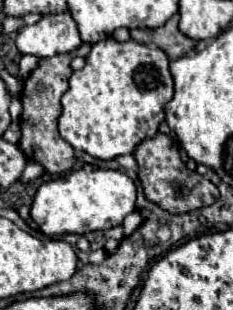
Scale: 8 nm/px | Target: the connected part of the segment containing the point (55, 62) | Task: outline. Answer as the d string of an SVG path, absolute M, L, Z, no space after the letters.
M82 45L80 49L72 51L72 53L64 53L64 55L56 55L50 59L40 59L40 63L36 65L36 69L30 73L30 77L24 81L22 87L22 105L24 111L20 115L20 129L22 129L22 137L18 141L20 151L26 155L26 159L36 161L44 167L46 173L50 175L60 175L72 169L74 165L74 149L60 137L58 133L58 117L60 117L60 97L68 91L68 79L72 75L70 69L70 61L78 55L86 55L90 51L90 45Z

